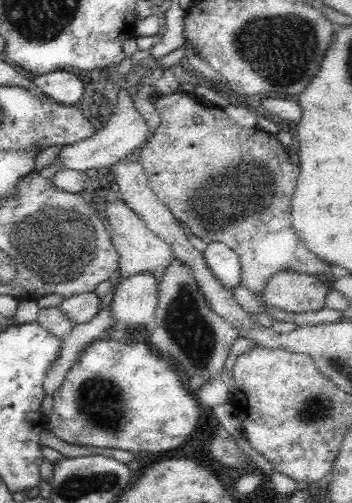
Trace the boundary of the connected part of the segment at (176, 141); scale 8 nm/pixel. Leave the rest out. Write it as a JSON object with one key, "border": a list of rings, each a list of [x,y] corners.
{"border":[[[183,90],[156,95],[153,99],[160,126],[153,138],[146,140],[137,160],[142,165],[150,188],[158,200],[180,221],[189,235],[195,235],[205,244],[223,243],[240,259],[242,281],[251,293],[259,295],[264,283],[278,271],[287,268],[317,277],[329,276],[331,265],[315,256],[299,239],[290,222],[291,200],[300,167],[291,162],[289,148],[283,146],[276,135],[258,126],[245,127],[235,122],[226,109],[203,97]]]}

